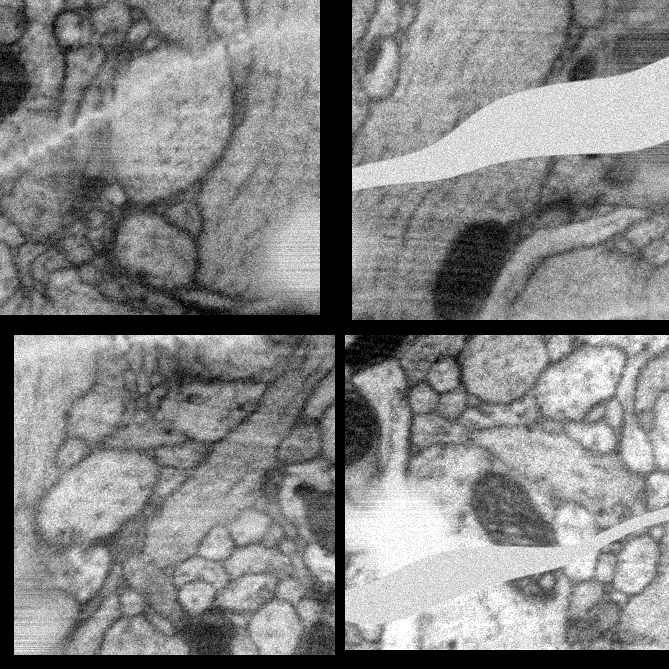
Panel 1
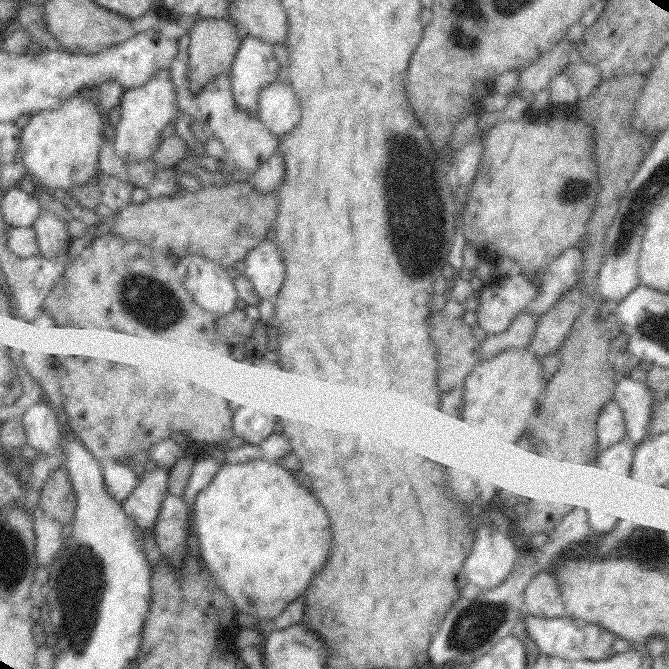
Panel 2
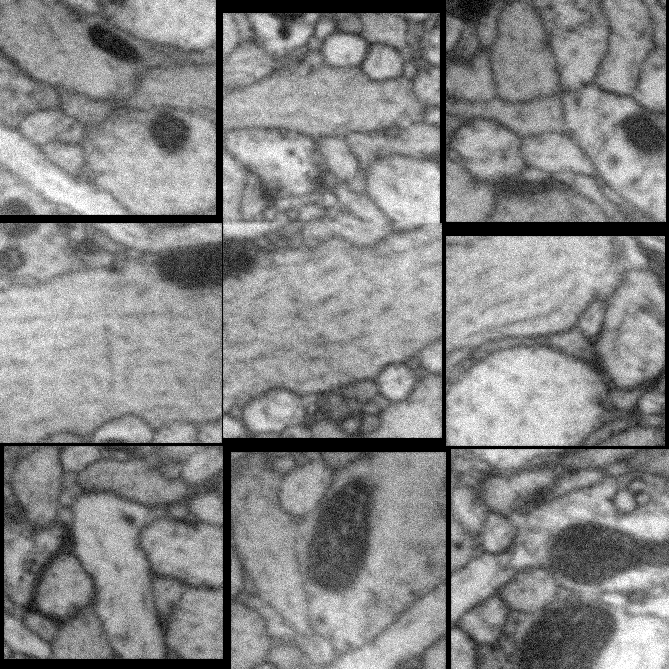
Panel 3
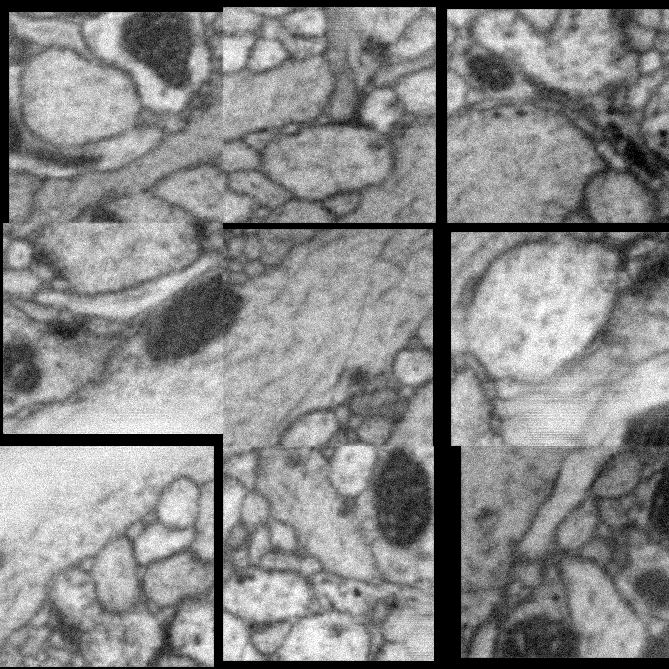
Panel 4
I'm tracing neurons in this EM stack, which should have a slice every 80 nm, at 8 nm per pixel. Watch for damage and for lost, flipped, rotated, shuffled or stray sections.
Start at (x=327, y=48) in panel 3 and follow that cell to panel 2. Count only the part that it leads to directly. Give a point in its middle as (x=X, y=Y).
(x=634, y=398)

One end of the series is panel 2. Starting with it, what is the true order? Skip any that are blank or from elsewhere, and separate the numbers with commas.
2, 4, 1, 3

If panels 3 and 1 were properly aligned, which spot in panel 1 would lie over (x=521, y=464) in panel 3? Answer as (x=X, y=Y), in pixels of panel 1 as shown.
(x=109, y=83)

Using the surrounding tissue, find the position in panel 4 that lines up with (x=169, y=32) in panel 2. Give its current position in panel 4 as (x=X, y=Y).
(x=178, y=627)

